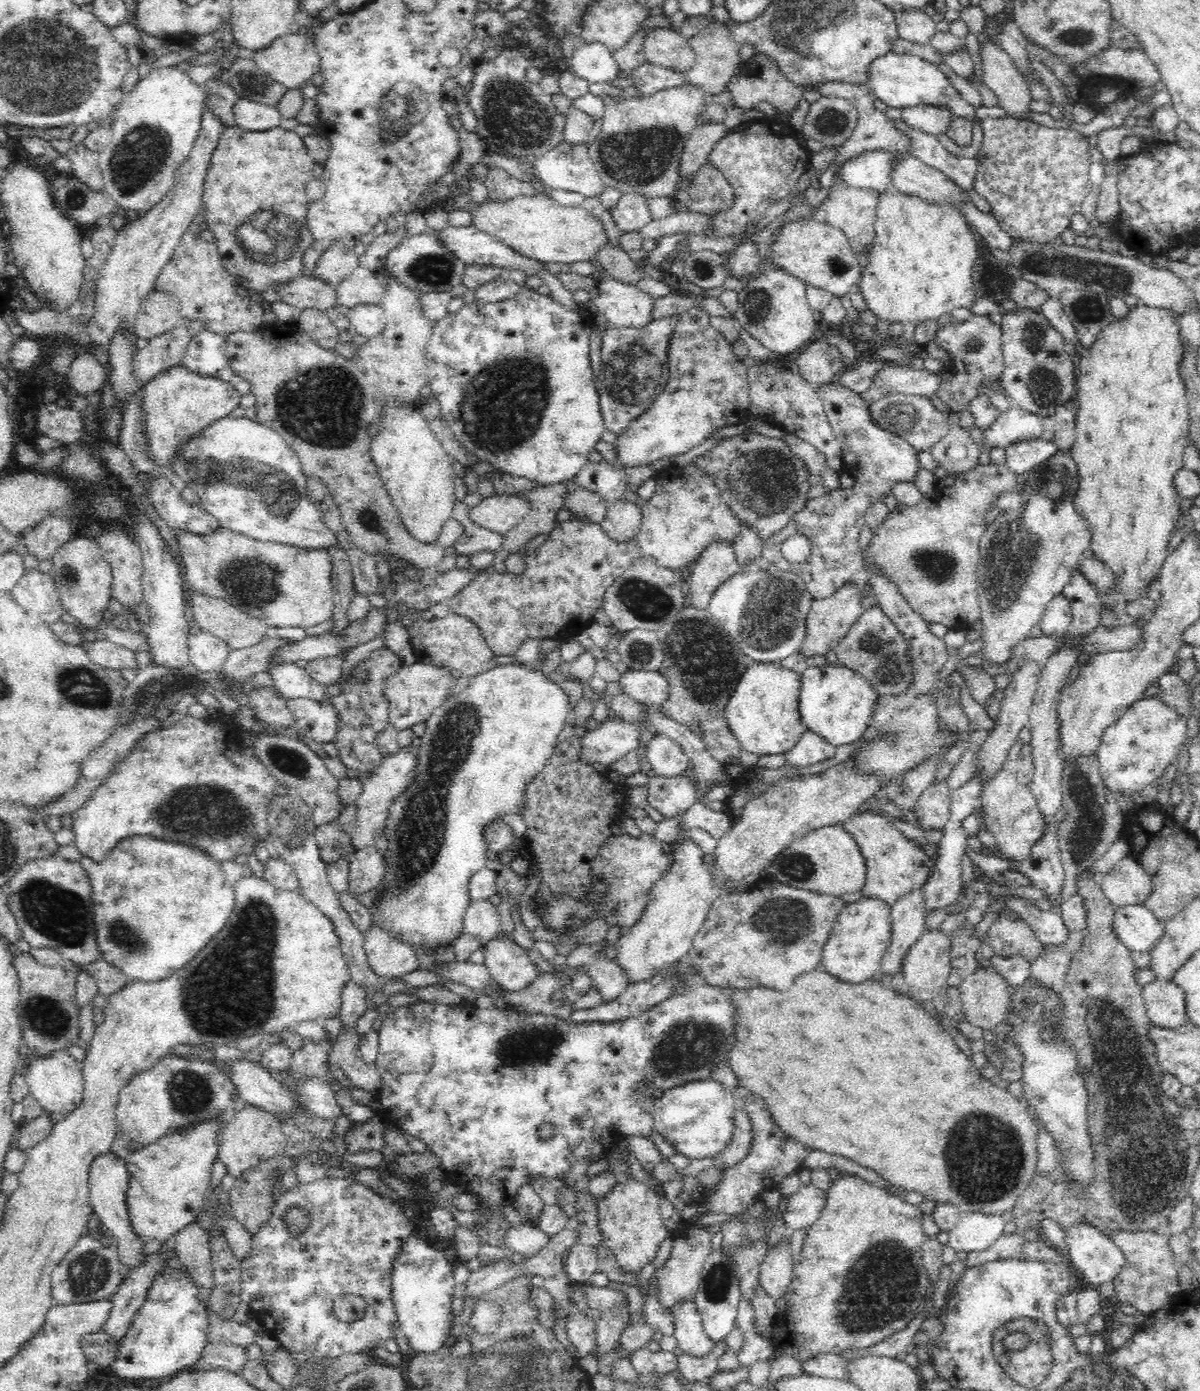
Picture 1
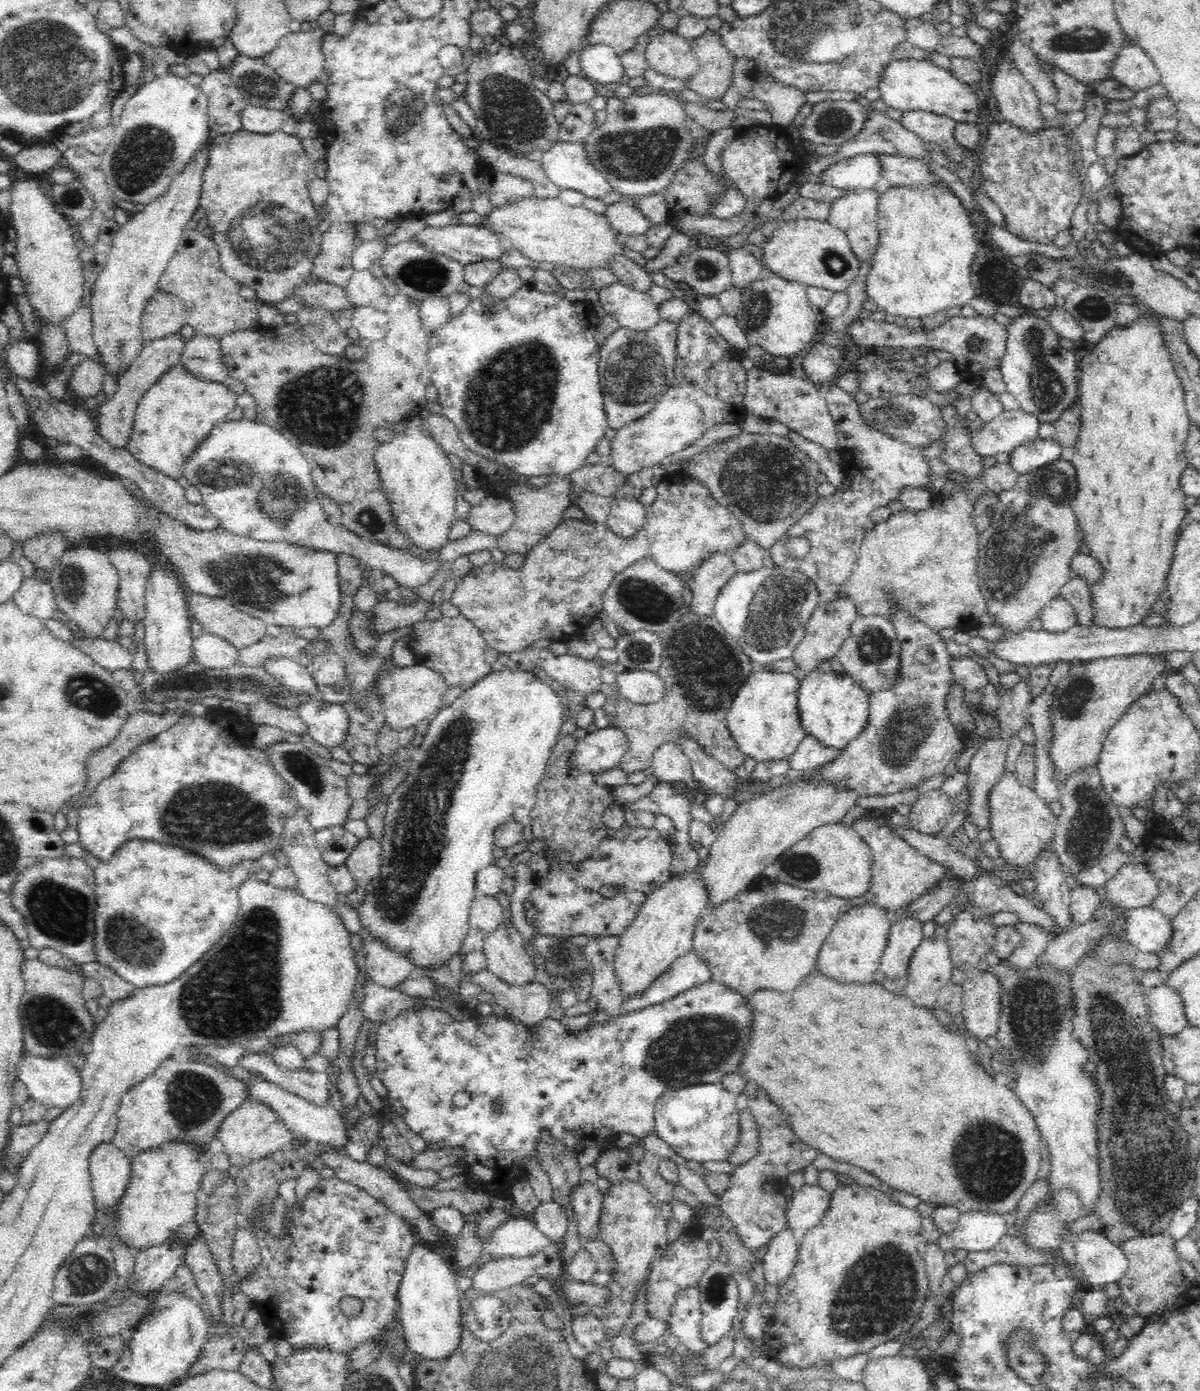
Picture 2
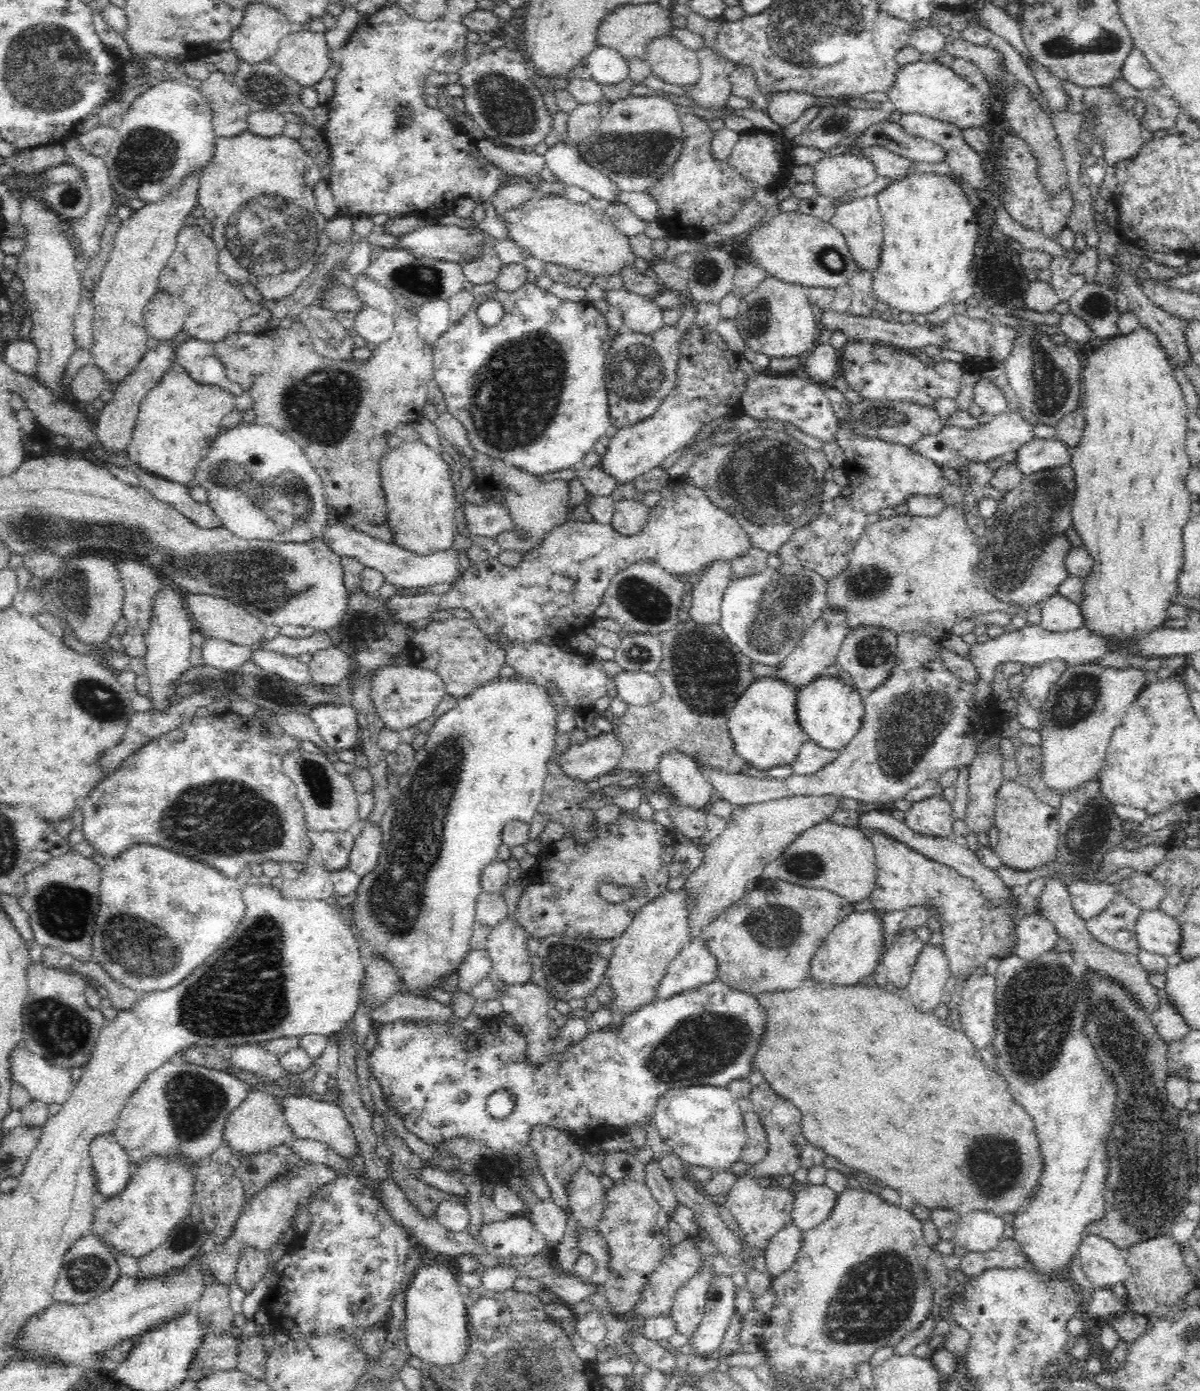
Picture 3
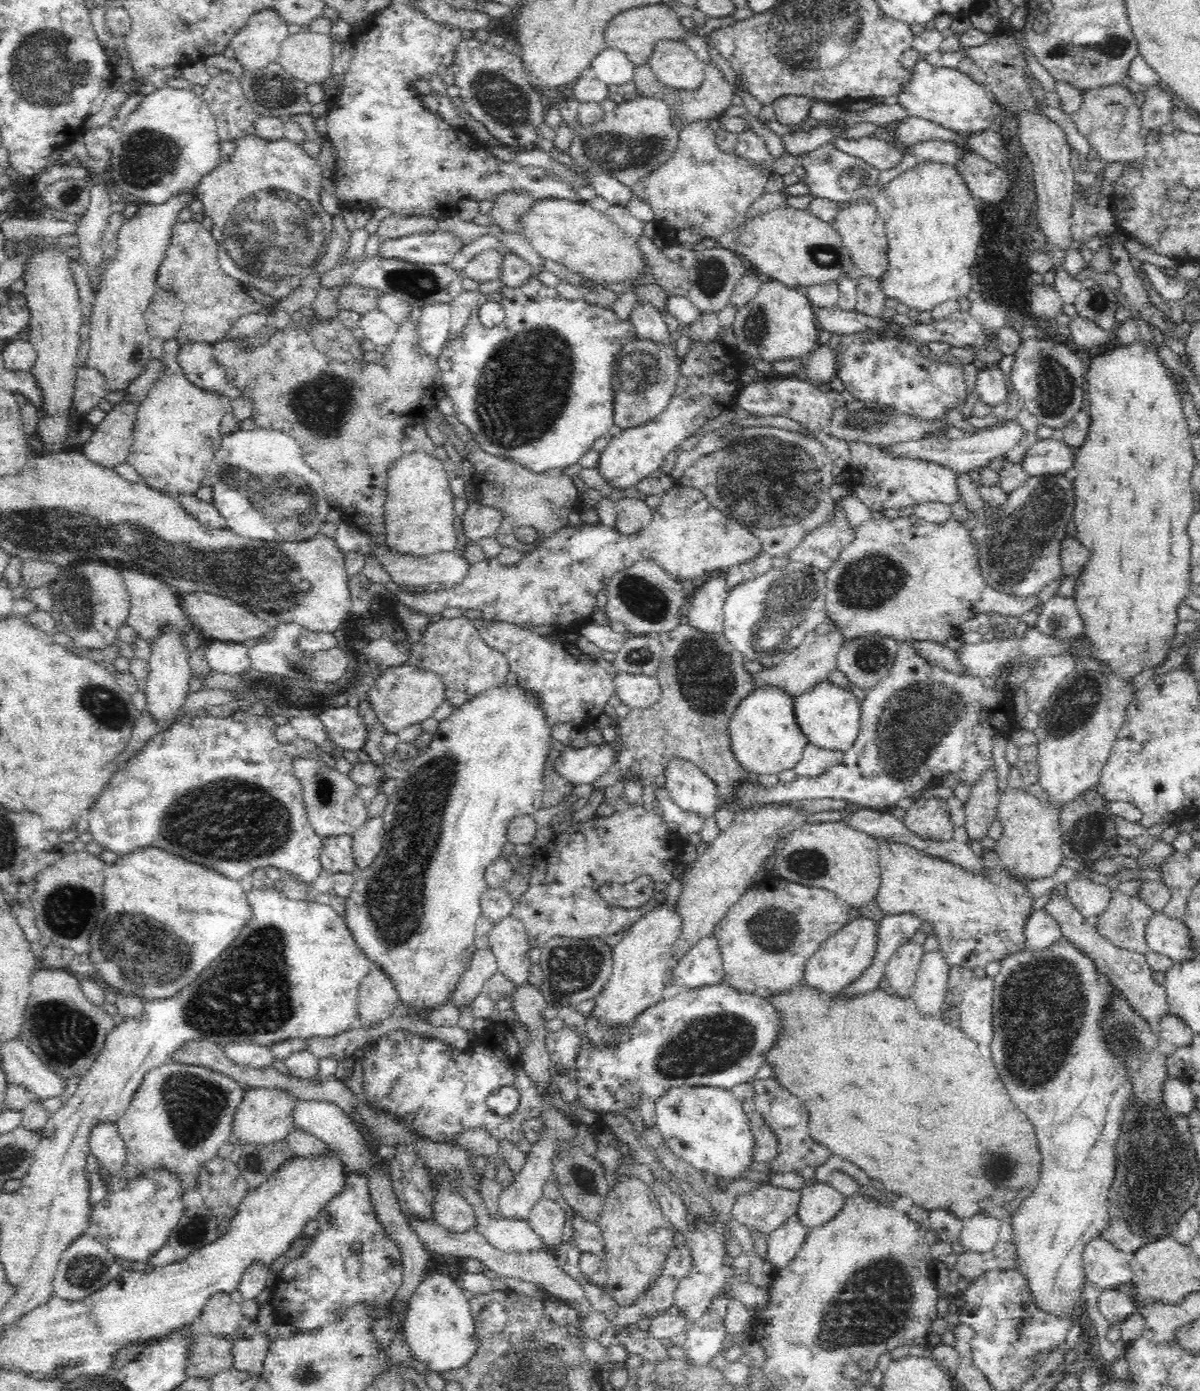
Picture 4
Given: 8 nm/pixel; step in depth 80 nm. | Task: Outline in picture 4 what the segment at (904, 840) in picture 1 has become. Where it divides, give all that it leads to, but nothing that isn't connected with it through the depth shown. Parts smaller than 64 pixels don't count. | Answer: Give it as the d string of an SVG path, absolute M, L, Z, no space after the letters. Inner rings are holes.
M878 839L880 848L880 888L877 892L877 906L885 915L911 915L930 922L949 966L985 969L989 962L1000 962L1005 956L1024 951L1027 948L1026 926L1034 913L1034 902L1028 886L1020 878L1002 868L987 868L972 871L954 861L942 859L916 850L904 843Z

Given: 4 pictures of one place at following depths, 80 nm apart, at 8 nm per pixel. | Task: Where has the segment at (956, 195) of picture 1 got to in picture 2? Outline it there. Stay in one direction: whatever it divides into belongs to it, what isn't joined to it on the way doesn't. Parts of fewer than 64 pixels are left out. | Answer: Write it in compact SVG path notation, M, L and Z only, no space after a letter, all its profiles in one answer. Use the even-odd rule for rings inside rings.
M885 152L875 153L880 163L881 178L892 185L926 185L937 178L933 178L923 160L908 158Z

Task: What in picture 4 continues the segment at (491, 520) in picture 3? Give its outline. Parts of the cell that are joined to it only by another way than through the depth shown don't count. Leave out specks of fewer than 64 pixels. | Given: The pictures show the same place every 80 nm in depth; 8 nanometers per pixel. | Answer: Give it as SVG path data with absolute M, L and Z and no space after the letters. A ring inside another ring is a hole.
M478 502L470 503L463 515L464 536L470 543L478 542L482 538L494 537L501 520L501 514L495 508Z

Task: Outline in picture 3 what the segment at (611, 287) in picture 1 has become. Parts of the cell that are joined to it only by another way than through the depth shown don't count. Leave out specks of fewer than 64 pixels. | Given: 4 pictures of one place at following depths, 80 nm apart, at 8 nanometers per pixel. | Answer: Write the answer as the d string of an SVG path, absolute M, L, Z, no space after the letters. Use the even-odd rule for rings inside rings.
M625 288L606 291L604 296L611 306L621 310L628 330L652 336L664 328L663 310L655 301L632 294Z

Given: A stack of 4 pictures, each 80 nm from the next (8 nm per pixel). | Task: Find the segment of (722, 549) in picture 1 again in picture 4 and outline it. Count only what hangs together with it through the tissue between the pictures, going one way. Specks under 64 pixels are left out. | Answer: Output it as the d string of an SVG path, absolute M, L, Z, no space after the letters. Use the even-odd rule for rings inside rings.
M726 572L713 574L692 594L687 617L689 625L705 635L715 637L724 632L724 604L729 590L726 588Z

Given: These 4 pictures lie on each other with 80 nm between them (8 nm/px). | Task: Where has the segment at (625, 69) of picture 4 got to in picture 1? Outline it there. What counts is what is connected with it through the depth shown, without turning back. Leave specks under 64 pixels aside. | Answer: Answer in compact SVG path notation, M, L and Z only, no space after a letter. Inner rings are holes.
M582 42L567 62L567 68L589 83L611 83L623 76L613 52L600 42Z

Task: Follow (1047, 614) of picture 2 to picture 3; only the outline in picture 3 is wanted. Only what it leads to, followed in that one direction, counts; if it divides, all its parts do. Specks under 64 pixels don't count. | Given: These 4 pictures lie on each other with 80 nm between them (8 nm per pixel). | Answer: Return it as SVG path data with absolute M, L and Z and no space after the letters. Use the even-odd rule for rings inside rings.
M1054 594L1043 602L1039 625L1048 632L1078 630L1085 624L1083 613L1072 600Z

